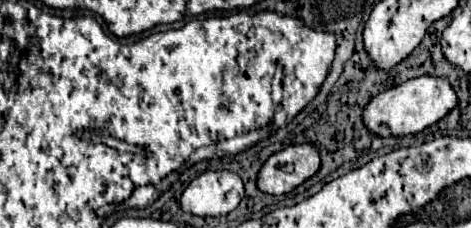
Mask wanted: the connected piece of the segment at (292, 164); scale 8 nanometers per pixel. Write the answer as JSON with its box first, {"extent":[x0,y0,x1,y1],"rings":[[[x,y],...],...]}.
{"extent":[257,145,321,195],"rings":[[[291,145],[273,153],[257,175],[257,187],[269,195],[283,195],[317,173],[321,165],[313,145]]]}

